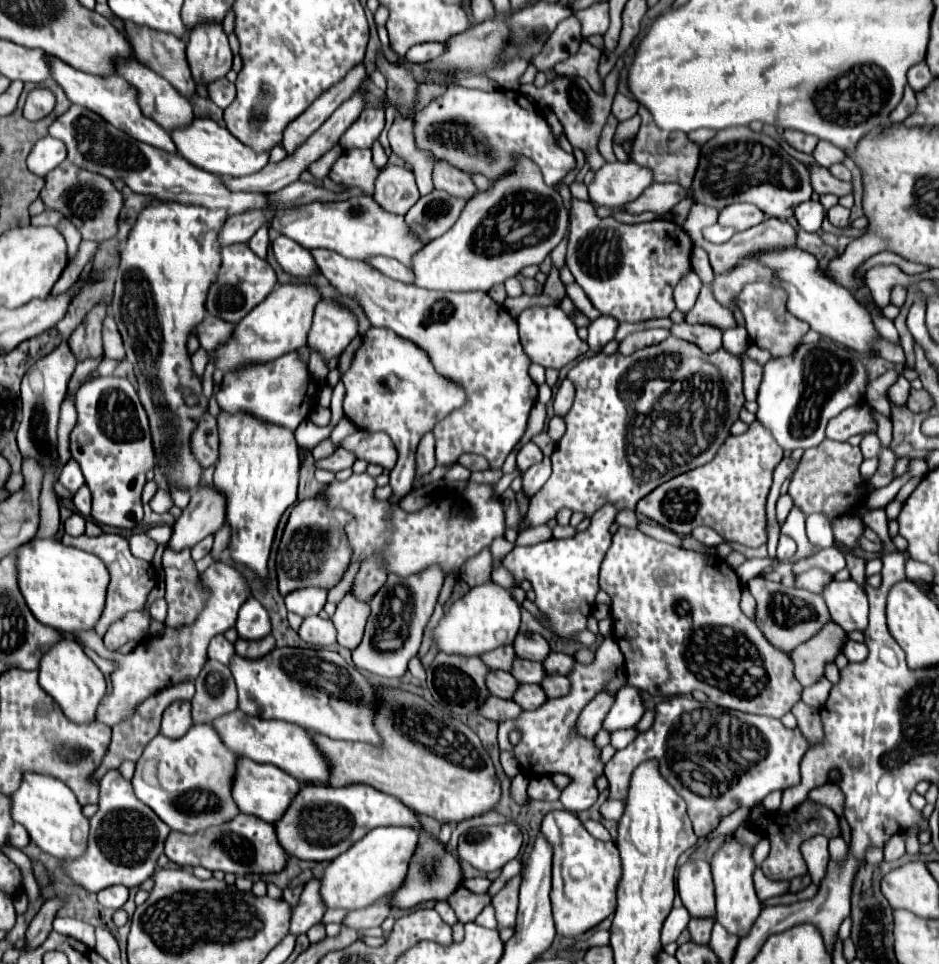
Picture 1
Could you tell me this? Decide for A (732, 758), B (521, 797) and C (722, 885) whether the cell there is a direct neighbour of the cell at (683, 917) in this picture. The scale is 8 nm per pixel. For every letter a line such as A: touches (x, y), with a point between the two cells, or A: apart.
A: apart
B: apart
C: apart

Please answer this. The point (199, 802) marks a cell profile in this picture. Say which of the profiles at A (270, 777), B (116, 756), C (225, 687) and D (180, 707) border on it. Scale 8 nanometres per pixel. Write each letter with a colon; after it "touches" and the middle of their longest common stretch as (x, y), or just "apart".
A: touches (232, 784)
B: touches (145, 747)
C: touches (202, 723)
D: touches (175, 738)

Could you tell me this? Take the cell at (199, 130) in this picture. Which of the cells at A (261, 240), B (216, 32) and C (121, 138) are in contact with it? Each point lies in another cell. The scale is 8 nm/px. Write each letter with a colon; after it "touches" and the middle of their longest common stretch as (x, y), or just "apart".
A: apart
B: apart
C: touches (197, 166)

